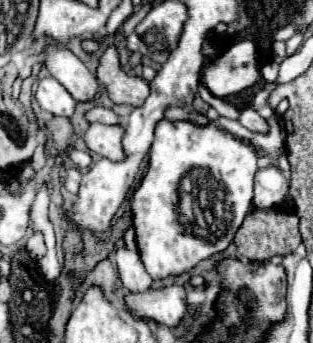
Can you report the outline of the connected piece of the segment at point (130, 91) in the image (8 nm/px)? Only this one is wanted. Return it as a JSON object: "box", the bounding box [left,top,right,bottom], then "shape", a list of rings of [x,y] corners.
{"box":[99,44,149,106],"shape":[[[109,44],[99,60],[99,82],[105,84],[109,98],[115,104],[131,104],[131,106],[143,106],[143,102],[149,96],[149,84],[143,78],[135,78],[123,72],[117,52],[113,44]]]}

